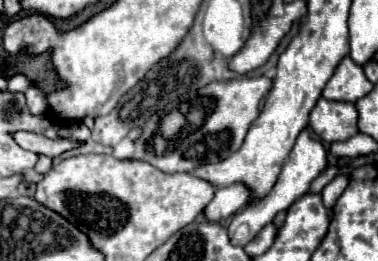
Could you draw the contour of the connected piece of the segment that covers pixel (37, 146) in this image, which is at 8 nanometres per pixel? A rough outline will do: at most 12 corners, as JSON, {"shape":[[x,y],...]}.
{"shape":[[16,132],[16,142],[26,150],[56,158],[84,142]]}

